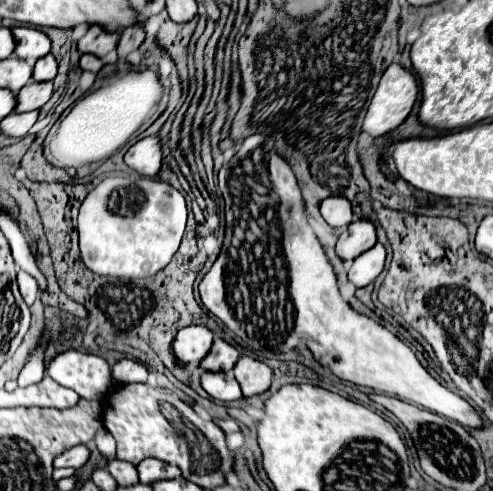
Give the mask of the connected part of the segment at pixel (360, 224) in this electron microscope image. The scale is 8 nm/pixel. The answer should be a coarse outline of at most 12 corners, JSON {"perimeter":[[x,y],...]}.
{"perimeter":[[354,220],[338,238],[336,256],[354,260],[376,244],[374,224]]}

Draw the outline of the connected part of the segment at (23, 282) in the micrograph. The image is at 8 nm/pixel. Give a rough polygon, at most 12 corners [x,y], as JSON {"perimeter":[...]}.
{"perimeter":[[24,270],[18,272],[18,286],[24,302],[32,306],[40,296],[38,282]]}

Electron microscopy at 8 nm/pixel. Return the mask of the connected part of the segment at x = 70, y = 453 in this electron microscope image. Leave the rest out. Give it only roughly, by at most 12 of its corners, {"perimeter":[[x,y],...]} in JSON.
{"perimeter":[[78,444],[54,460],[56,468],[82,468],[90,448]]}

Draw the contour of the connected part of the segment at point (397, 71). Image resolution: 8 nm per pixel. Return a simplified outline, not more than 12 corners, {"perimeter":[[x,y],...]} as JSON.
{"perimeter":[[394,62],[362,130],[392,138],[418,98],[416,78]]}

